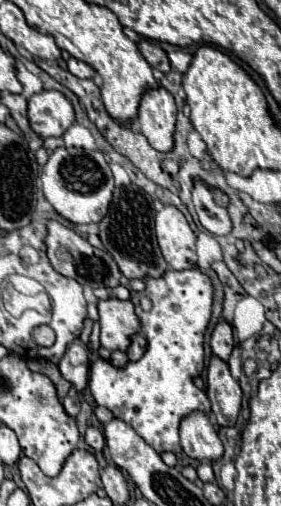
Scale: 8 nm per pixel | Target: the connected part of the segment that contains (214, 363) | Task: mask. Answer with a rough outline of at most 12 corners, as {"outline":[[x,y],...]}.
{"outline":[[226,361],[208,363],[208,399],[218,425],[234,425],[242,389]]}

